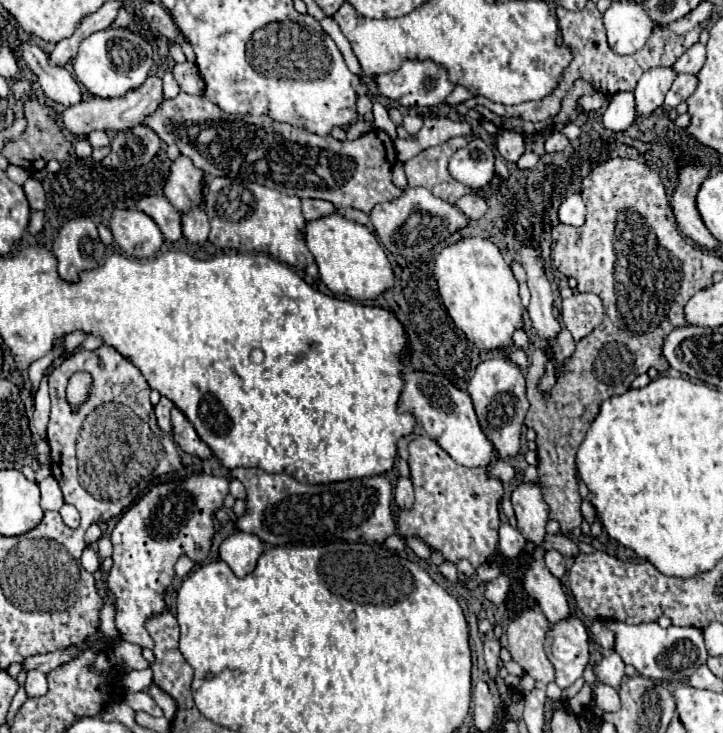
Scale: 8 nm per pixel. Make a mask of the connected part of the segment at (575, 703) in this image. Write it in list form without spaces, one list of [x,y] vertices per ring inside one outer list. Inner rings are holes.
[[[584,684],[584,688],[582,688],[573,698],[569,699],[567,704],[576,715],[579,715],[583,708],[589,705],[590,698],[592,698],[592,688],[590,688],[590,684]]]

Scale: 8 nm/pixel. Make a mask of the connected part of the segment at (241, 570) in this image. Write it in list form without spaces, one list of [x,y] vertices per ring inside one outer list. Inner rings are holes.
[[[236,532],[228,536],[218,548],[220,560],[224,560],[238,578],[250,574],[256,568],[256,560],[262,552],[264,544],[260,542],[260,538],[246,532]]]

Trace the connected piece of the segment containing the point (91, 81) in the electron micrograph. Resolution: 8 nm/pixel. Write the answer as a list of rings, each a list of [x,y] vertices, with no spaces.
[[[106,28],[90,34],[74,58],[76,80],[98,98],[118,98],[142,86],[154,64],[154,50],[148,40],[128,28]]]

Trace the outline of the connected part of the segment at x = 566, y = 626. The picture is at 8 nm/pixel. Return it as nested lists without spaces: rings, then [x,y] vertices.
[[[570,616],[558,624],[552,624],[552,630],[546,636],[544,650],[548,660],[556,670],[556,684],[560,688],[572,686],[584,672],[588,664],[588,628],[582,620]]]

